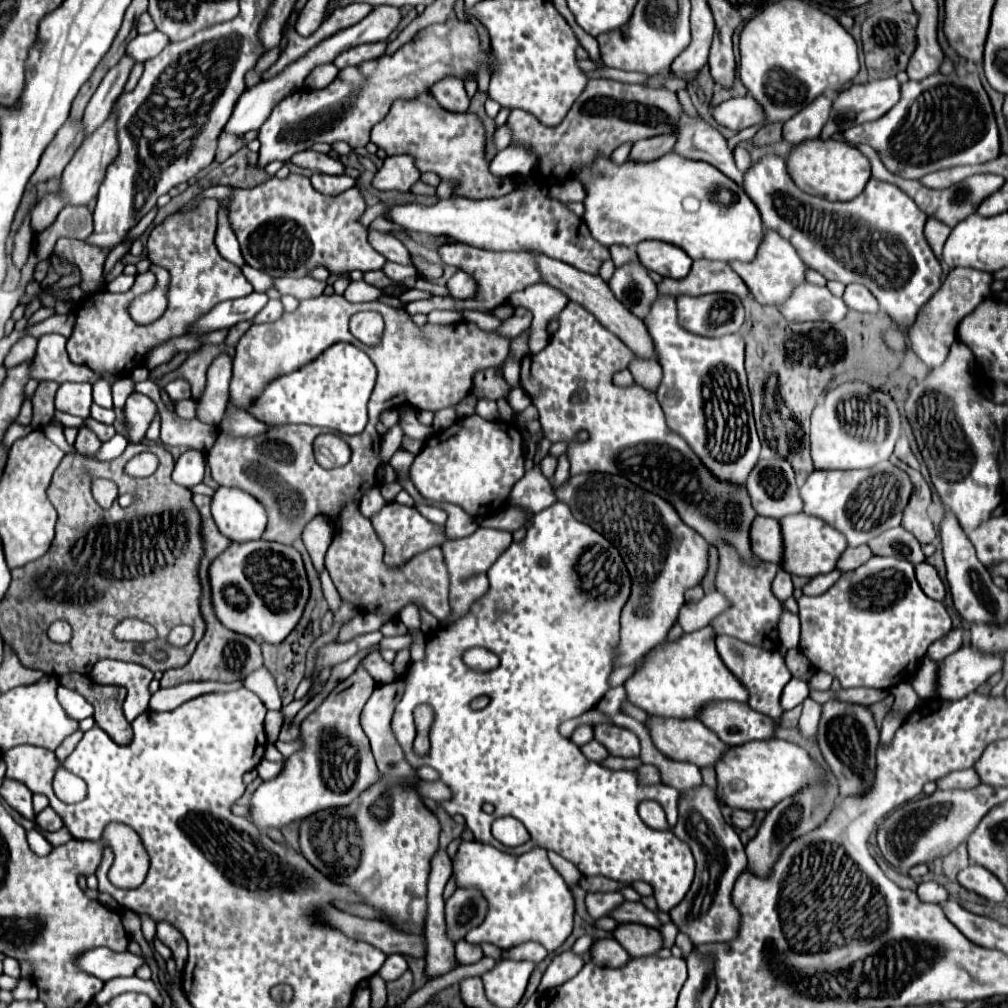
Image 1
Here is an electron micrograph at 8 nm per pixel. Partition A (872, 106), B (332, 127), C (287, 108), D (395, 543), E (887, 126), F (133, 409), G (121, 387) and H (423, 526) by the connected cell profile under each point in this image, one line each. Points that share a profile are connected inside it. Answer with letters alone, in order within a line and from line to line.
A
B C
D H
E
F
G

